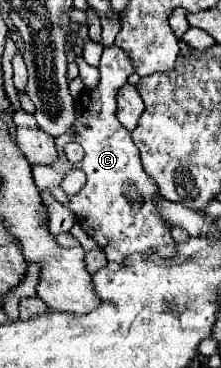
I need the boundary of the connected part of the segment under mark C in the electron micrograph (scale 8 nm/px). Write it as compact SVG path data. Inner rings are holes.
M118 45L104 47L102 59L100 59L100 83L94 91L86 89L80 95L80 101L76 101L76 123L74 133L64 133L56 137L58 147L58 161L52 163L52 167L36 167L32 165L32 177L40 193L48 191L58 203L66 205L74 215L76 221L82 225L82 229L96 239L96 243L106 253L108 261L124 263L126 257L132 253L148 253L150 249L156 251L160 257L170 259L176 255L176 243L170 235L170 229L164 227L160 215L156 215L156 207L152 201L152 195L156 195L156 183L146 175L140 163L138 147L134 145L130 131L122 127L122 123L116 117L116 91L128 81L128 77L134 73L132 59L120 49ZM68 141L76 141L84 147L86 155L76 165L76 169L82 169L88 177L84 189L78 195L66 195L60 187L64 173L74 169L74 163L70 163L64 155L64 145Z

